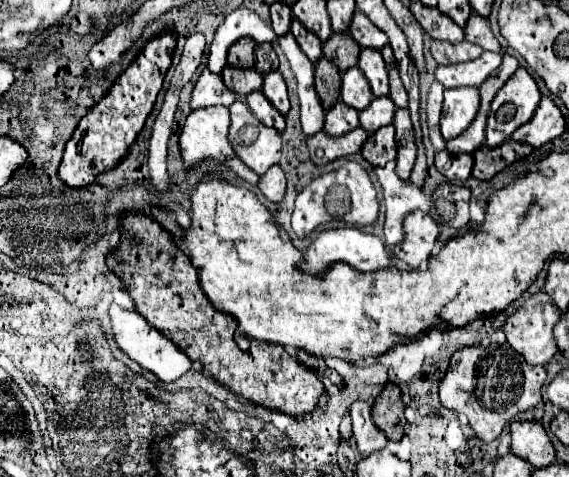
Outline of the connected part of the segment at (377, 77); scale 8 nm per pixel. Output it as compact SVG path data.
M364 48L360 52L358 68L368 78L374 96L386 96L388 94L388 70L386 70L386 64L384 64L380 50Z

